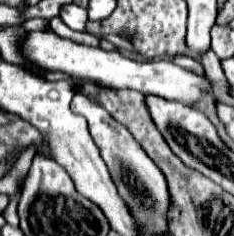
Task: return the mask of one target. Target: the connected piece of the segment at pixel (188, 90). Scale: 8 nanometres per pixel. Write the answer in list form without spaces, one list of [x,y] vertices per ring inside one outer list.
[[[29,32],[23,40],[23,52],[33,64],[37,64],[43,70],[51,70],[51,72],[59,70],[59,72],[69,74],[69,76],[93,80],[101,86],[129,88],[129,90],[143,92],[145,96],[161,96],[165,100],[177,100],[177,102],[191,106],[191,108],[203,98],[203,94],[215,98],[213,86],[205,74],[201,76],[193,70],[179,68],[179,66],[169,64],[165,60],[153,60],[153,62],[131,60],[119,52],[107,52],[101,48],[77,44],[73,40],[57,36],[55,32]]]

